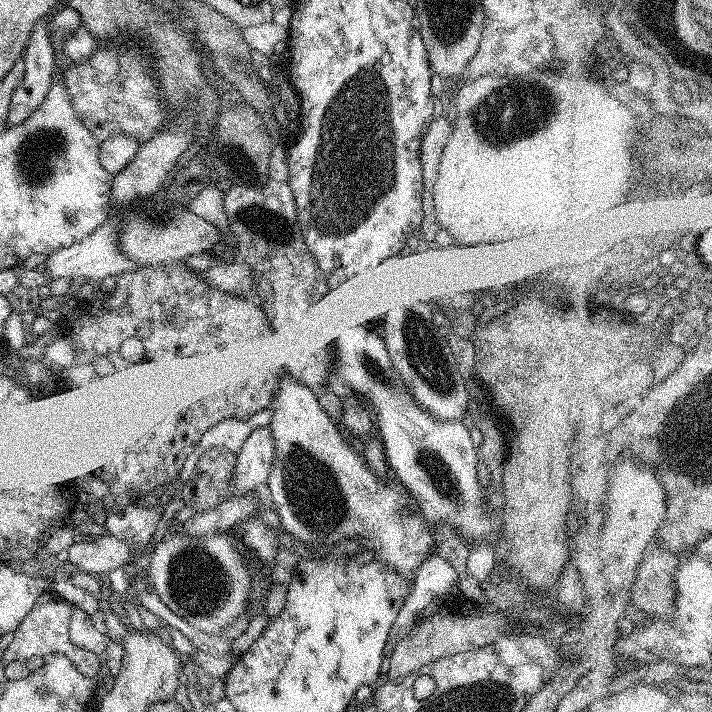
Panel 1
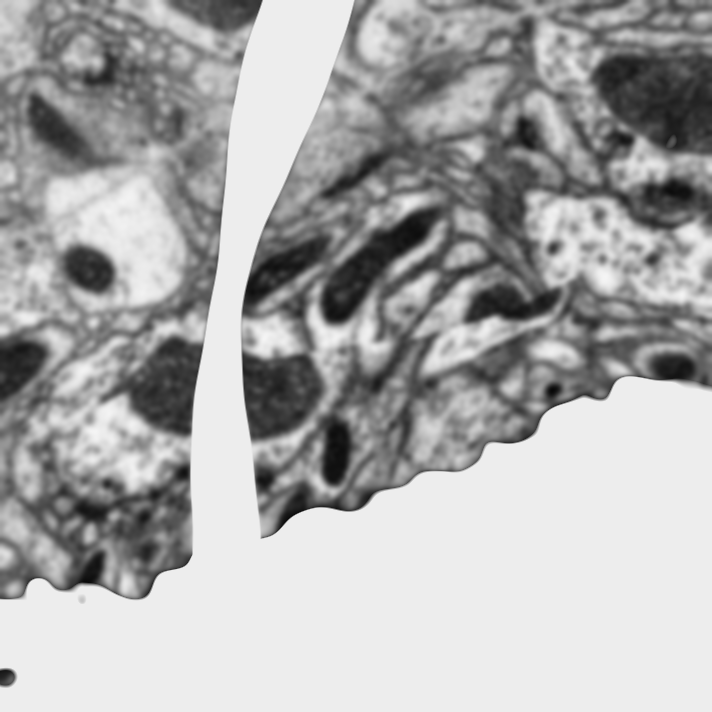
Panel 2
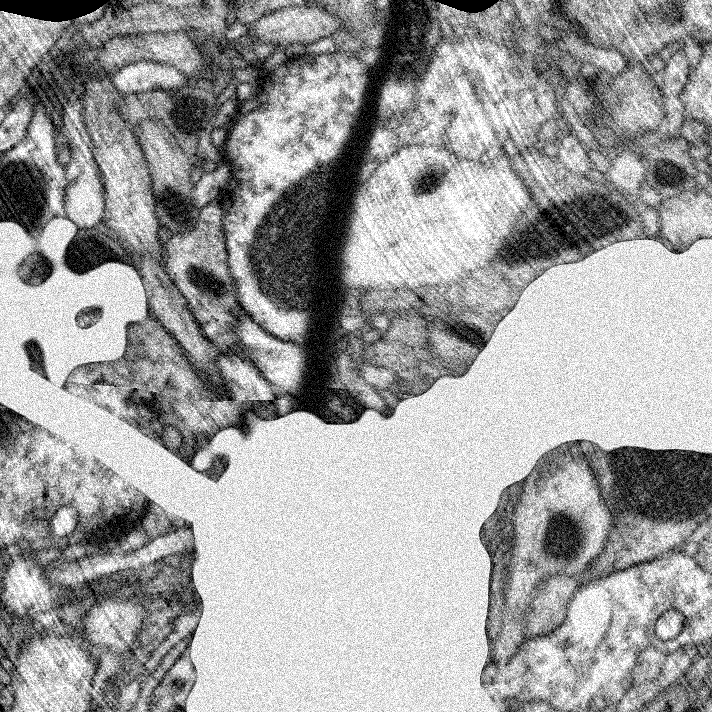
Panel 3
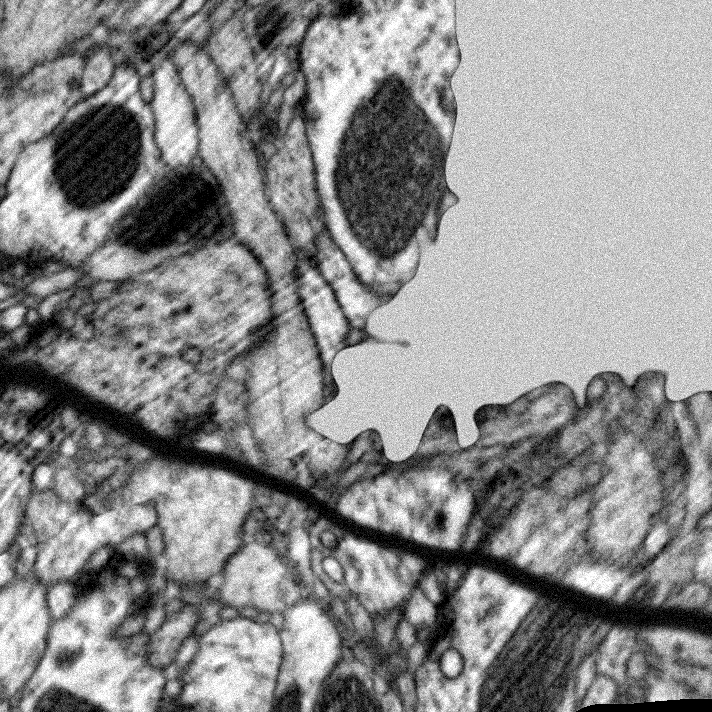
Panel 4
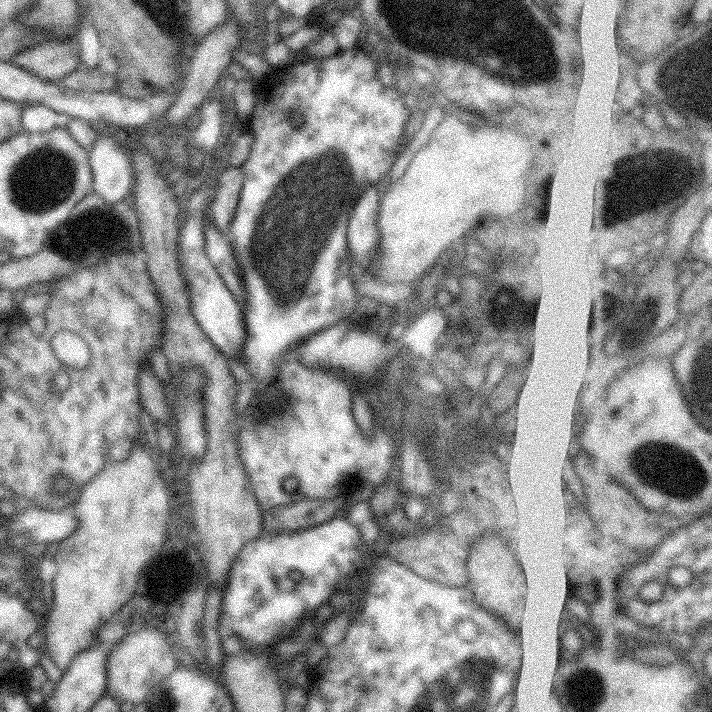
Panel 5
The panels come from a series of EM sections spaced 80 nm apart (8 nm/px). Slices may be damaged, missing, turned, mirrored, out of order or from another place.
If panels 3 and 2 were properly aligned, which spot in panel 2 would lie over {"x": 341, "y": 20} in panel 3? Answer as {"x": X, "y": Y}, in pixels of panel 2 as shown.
{"x": 23, "y": 459}

